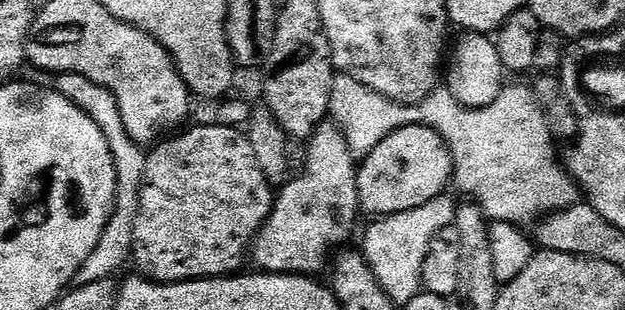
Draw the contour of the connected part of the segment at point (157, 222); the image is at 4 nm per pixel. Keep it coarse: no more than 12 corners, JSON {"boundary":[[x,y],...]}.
{"boundary":[[235,127],[145,156],[131,259],[238,274],[275,191]]}

